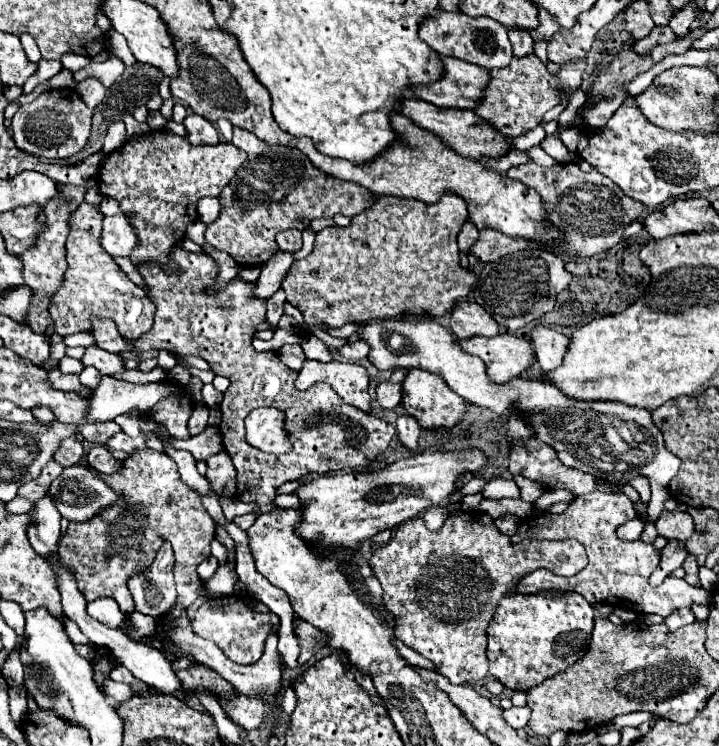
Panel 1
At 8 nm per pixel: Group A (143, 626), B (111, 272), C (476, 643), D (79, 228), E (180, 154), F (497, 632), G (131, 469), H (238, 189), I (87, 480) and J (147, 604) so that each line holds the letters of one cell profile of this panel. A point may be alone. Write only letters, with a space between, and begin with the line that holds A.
A
B D
C
E
F
G
H
I
J

